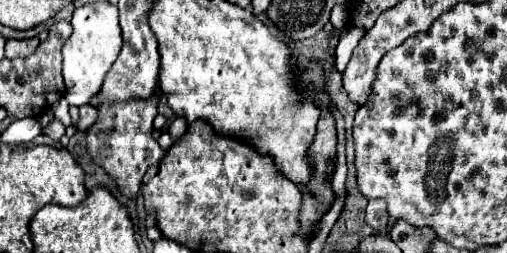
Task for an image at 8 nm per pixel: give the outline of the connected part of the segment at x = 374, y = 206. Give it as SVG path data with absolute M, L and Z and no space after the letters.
M372 200L366 206L366 222L376 230L376 232L386 232L390 226L390 216L384 206L384 200Z

